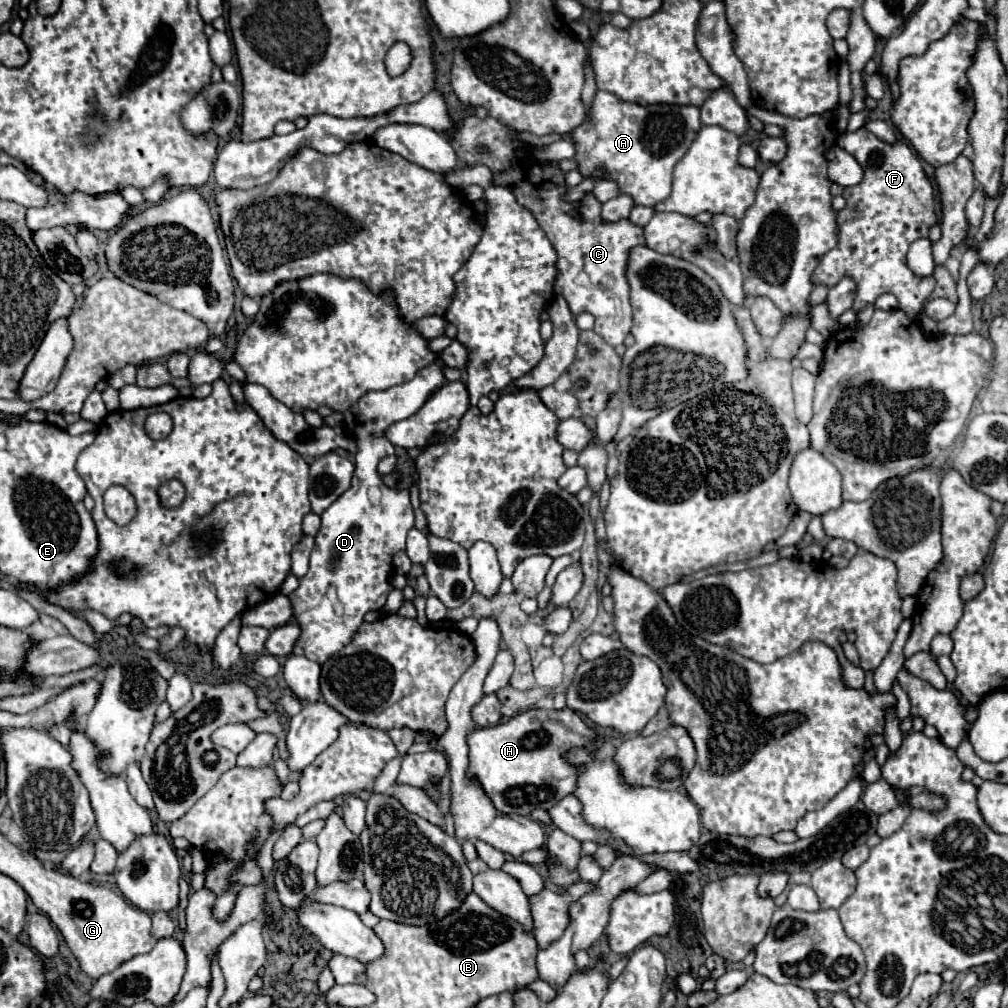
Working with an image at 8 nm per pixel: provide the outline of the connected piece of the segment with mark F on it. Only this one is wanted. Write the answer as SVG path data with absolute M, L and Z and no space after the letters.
M862 127L854 133L844 133L838 145L854 155L862 165L864 177L858 185L842 191L846 207L836 213L838 243L814 269L812 283L832 287L842 277L850 277L856 283L854 313L872 305L878 295L892 293L908 317L918 317L936 281L934 277L918 279L906 265L906 253L916 239L928 237L930 227L938 223L932 181L926 177L918 155L900 139L886 143Z

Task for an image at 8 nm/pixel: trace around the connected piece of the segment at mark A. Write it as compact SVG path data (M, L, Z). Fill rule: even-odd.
M596 91L586 119L572 131L572 141L576 145L574 161L582 177L590 177L594 171L602 171L602 179L614 181L622 195L632 197L634 205L654 207L672 193L672 169L684 157L692 145L700 123L700 109L696 105L638 105L630 101L620 101L608 91Z

